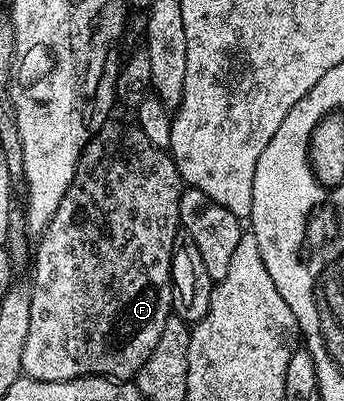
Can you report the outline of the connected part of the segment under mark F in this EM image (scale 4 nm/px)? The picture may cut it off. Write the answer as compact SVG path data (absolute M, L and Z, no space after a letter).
M108 120L96 134L91 135L91 139L87 141L87 146L81 152L79 163L77 164L77 172L73 176L73 180L69 184L69 188L65 192L65 196L61 196L61 204L57 207L57 212L53 212L53 220L49 220L49 224L43 229L43 233L38 235L37 245L33 250L33 265L35 271L31 274L31 282L29 281L29 289L31 292L31 303L29 304L29 336L25 336L25 352L21 352L21 364L23 365L23 374L33 380L73 380L77 376L89 376L96 374L97 376L105 376L106 378L117 378L120 380L134 379L135 373L141 368L141 364L145 364L145 360L149 360L149 352L153 352L153 348L157 348L157 340L161 340L161 328L165 328L165 320L172 314L171 308L171 252L175 246L175 236L180 233L179 225L179 201L185 189L183 178L177 172L175 160L171 157L167 150L161 150L149 144L149 140L145 137L145 132L141 132L138 125L131 124L126 126L123 122L115 122L116 120Z

